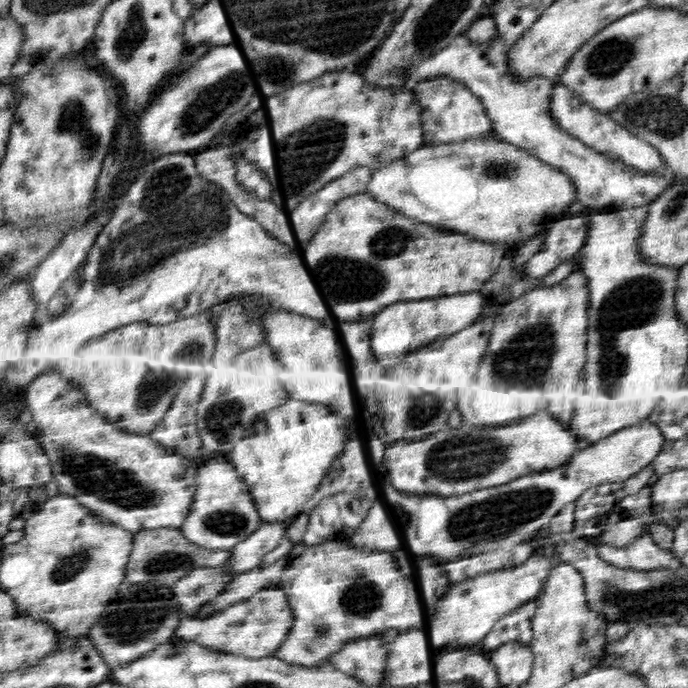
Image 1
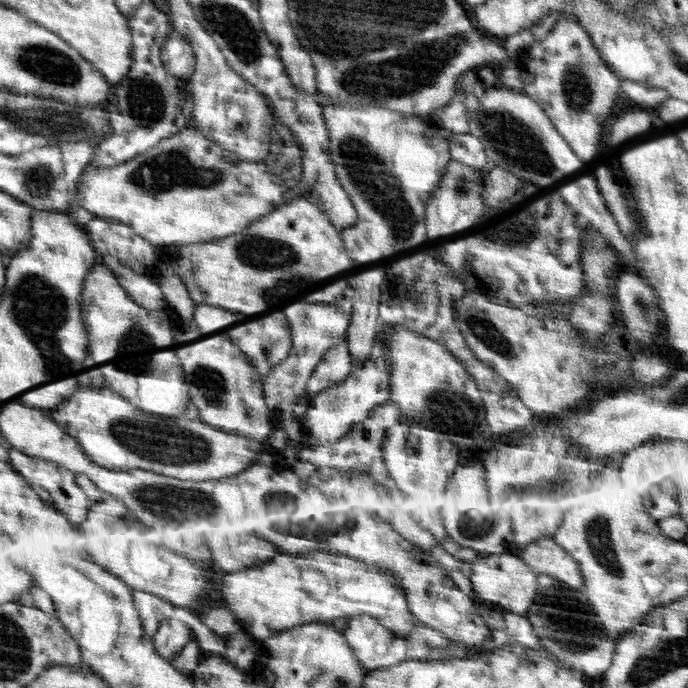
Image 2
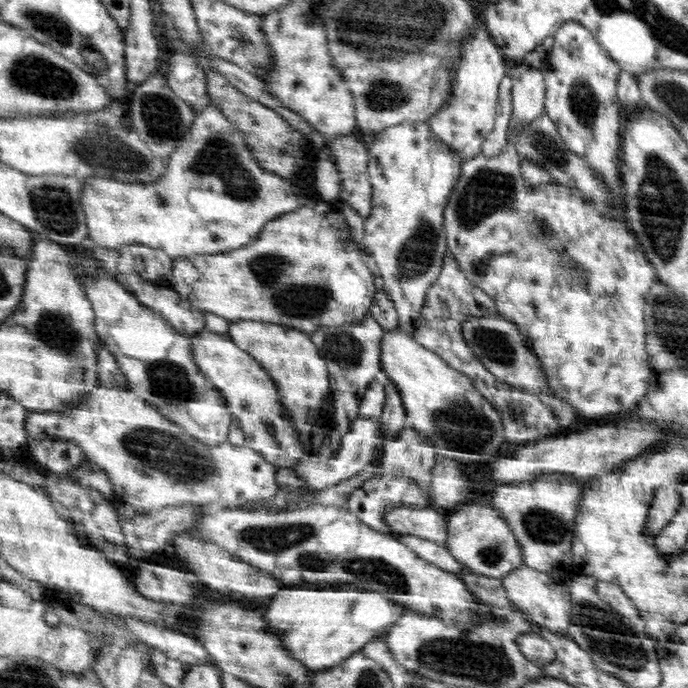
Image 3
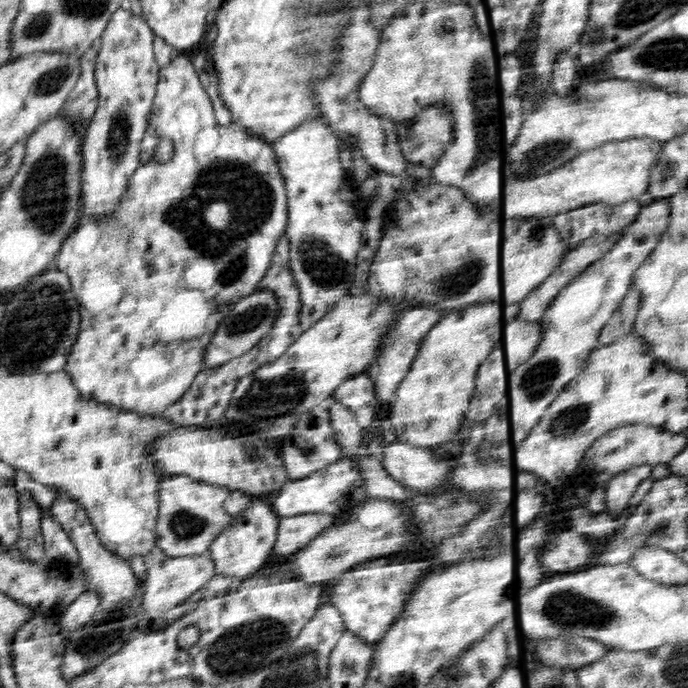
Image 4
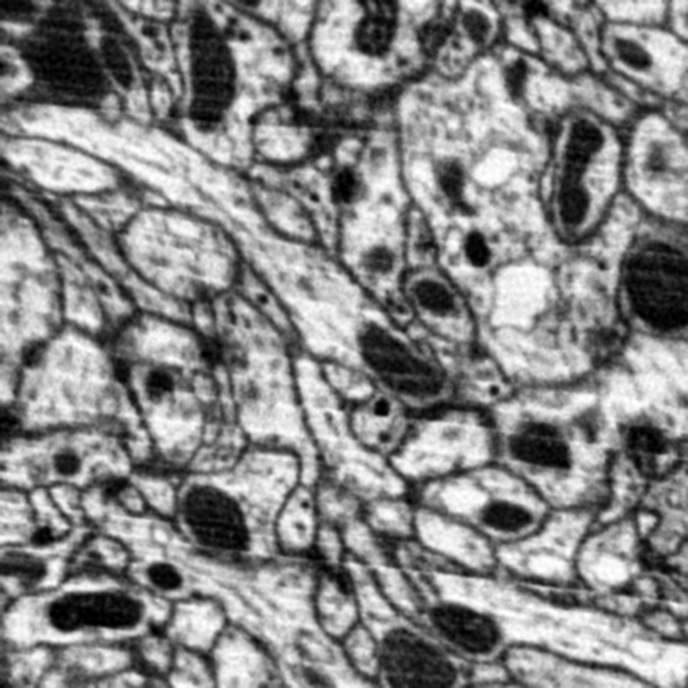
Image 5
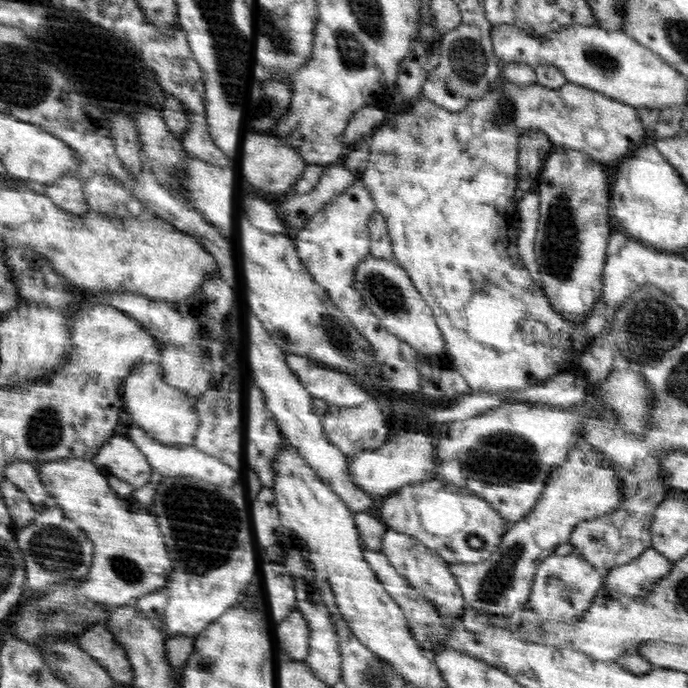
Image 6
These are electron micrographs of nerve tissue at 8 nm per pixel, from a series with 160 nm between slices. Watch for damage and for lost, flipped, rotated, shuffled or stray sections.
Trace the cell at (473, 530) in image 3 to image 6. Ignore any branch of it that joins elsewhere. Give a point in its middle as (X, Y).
(430, 572)

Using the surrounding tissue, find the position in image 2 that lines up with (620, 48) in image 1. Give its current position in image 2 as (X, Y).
(56, 63)

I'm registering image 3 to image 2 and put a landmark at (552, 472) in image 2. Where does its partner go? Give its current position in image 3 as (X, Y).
(584, 487)

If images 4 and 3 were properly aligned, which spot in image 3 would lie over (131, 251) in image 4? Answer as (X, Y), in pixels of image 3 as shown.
(584, 265)

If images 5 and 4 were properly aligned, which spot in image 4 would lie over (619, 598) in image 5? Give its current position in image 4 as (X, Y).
(108, 629)

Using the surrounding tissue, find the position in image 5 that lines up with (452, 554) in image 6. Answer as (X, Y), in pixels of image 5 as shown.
(477, 535)

